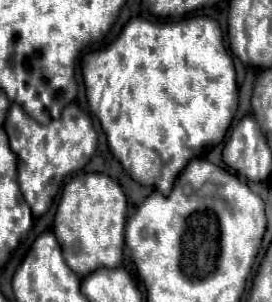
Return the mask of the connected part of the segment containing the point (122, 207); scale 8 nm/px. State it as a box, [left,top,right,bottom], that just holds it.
[53,172,127,276]

